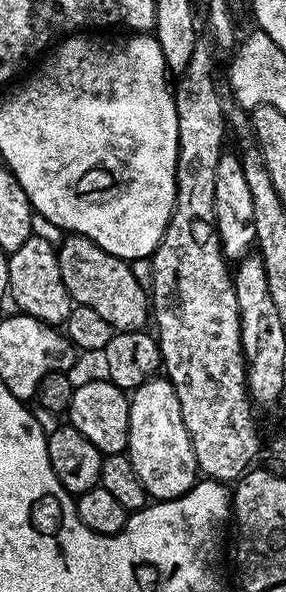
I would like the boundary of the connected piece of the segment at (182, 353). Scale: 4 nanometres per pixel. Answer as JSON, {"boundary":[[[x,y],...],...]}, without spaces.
{"boundary":[[[204,41],[197,42],[194,53],[184,71],[174,83],[176,112],[178,113],[178,161],[176,162],[176,204],[164,230],[162,241],[151,255],[152,285],[150,311],[154,316],[155,334],[160,345],[163,374],[178,393],[182,405],[182,421],[194,449],[199,474],[218,483],[231,484],[253,466],[252,458],[260,451],[260,435],[256,432],[256,419],[252,416],[254,404],[248,393],[248,378],[244,372],[244,354],[240,340],[240,314],[238,297],[232,284],[229,260],[225,259],[216,232],[214,217],[214,173],[218,169],[224,147],[226,124],[215,81],[216,55]]]}

